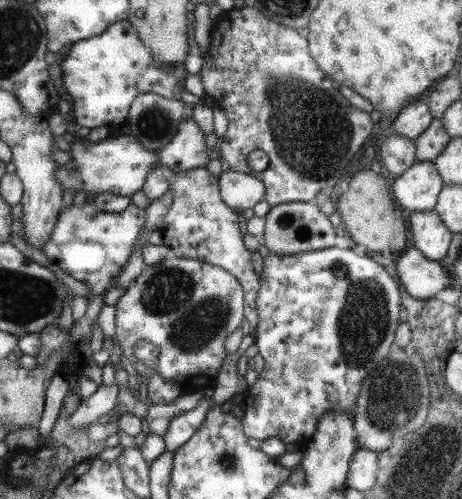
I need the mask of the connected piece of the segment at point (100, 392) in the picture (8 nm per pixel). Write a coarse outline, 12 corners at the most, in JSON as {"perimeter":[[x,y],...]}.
{"perimeter":[[99,386],[81,399],[68,417],[68,425],[79,430],[117,402],[115,387]]}

